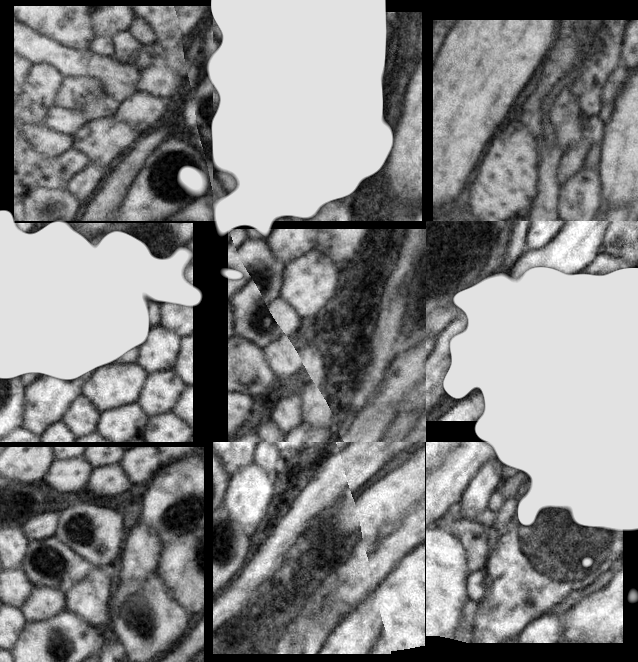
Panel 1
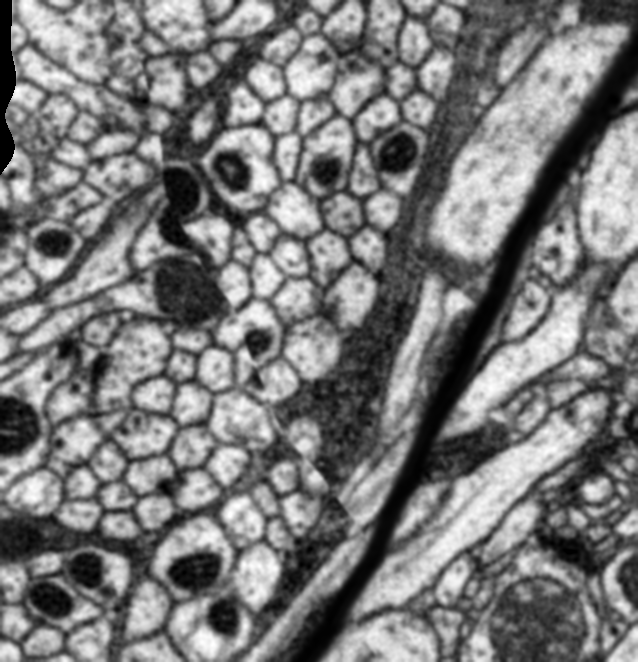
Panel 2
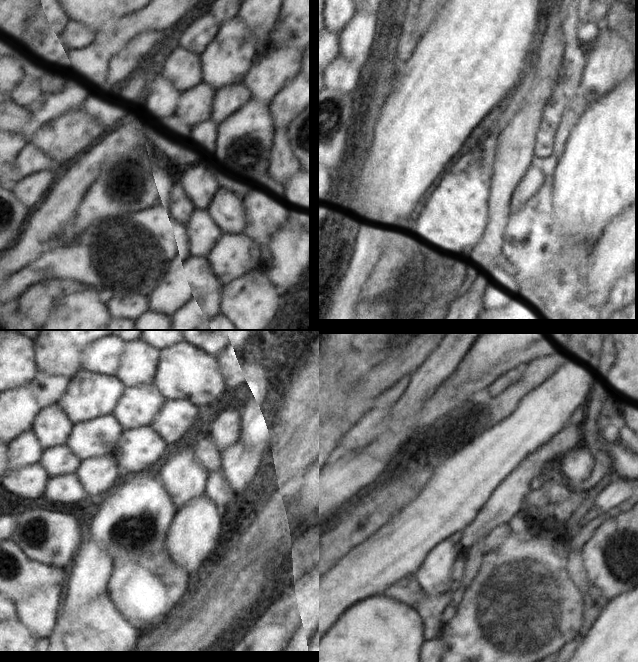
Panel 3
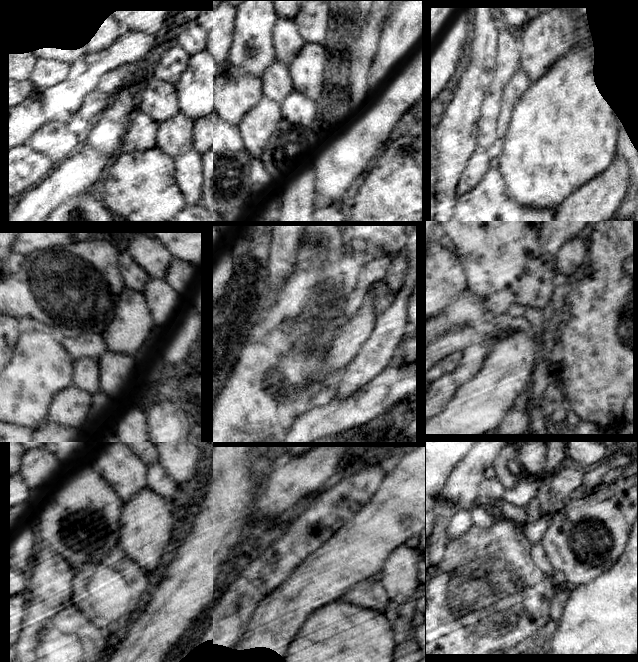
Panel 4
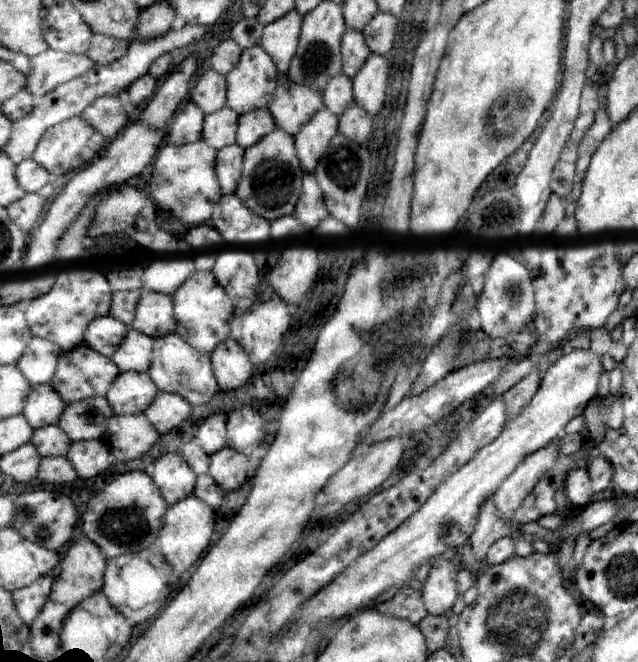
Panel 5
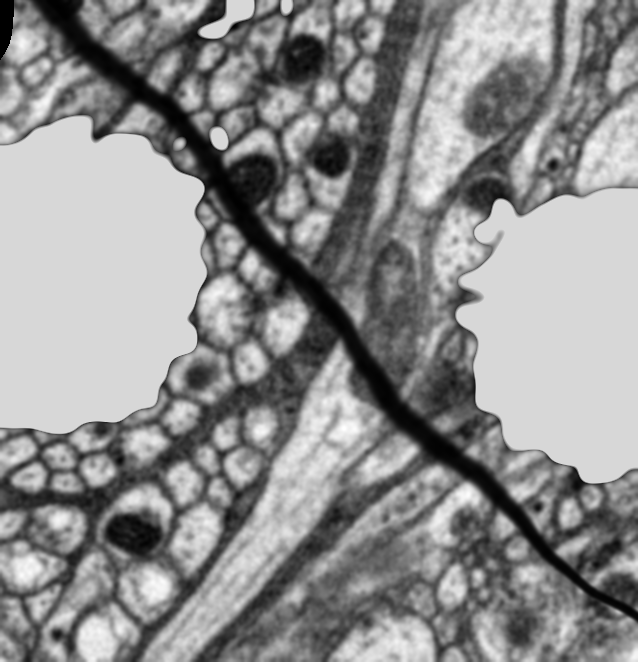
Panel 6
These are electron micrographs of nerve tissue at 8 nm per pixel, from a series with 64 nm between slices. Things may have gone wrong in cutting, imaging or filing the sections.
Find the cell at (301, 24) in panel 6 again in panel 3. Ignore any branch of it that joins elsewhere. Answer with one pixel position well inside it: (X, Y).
(297, 29)

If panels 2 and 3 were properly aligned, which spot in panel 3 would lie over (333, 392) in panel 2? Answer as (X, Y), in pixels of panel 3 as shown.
(278, 335)

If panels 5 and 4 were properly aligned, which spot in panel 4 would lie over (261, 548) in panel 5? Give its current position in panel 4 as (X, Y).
(214, 548)

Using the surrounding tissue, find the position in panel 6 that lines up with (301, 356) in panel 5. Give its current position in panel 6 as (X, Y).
(322, 350)

